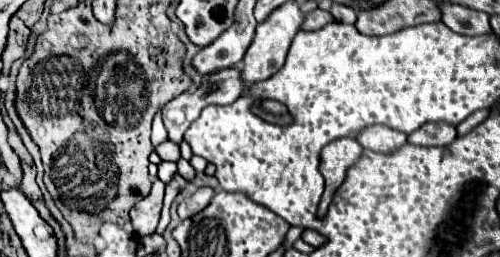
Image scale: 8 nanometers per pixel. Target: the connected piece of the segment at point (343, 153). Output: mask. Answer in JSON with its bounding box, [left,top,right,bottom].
[317,138,363,218]

